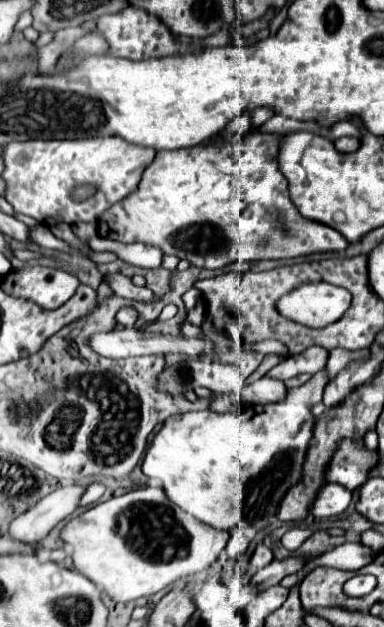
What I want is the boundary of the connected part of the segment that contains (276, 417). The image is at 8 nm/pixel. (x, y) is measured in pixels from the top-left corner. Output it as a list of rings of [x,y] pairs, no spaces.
[[[323,368],[313,374],[301,388],[287,390],[287,398],[279,404],[245,406],[233,414],[215,414],[211,410],[201,410],[171,416],[165,420],[163,428],[155,434],[149,446],[143,460],[143,472],[153,480],[163,482],[163,490],[171,502],[215,530],[231,530],[239,524],[241,518],[249,520],[257,530],[263,530],[275,518],[277,506],[289,486],[301,478],[301,466],[315,424],[311,406],[321,402],[327,382],[329,376]]]

